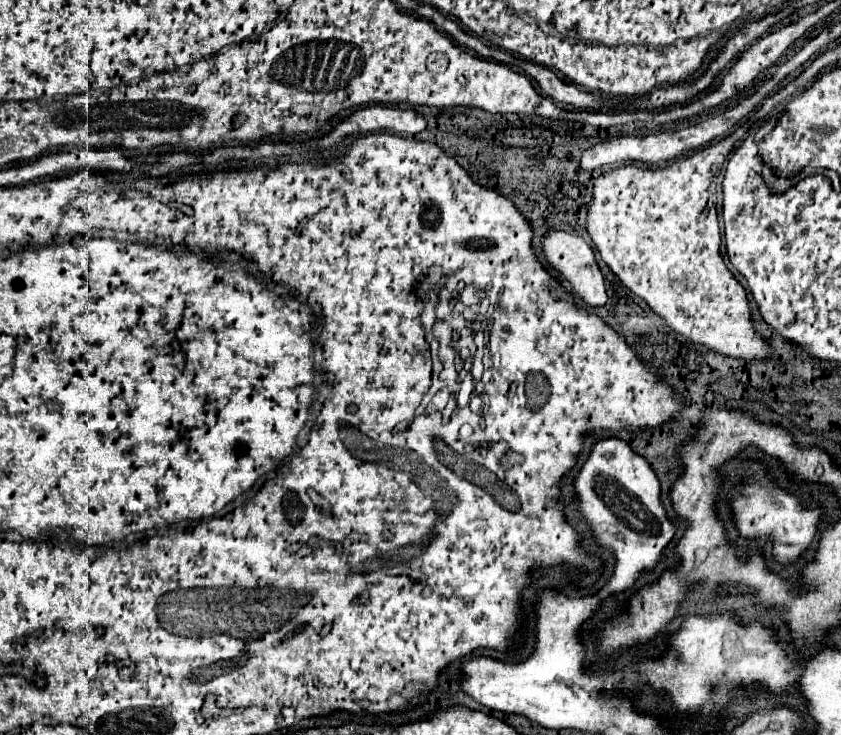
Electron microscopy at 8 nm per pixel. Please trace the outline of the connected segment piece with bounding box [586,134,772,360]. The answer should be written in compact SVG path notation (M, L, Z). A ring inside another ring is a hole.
M728 134L726 138L700 148L690 156L678 158L664 168L642 168L636 164L628 164L604 172L594 180L594 194L588 206L586 230L604 264L618 276L618 280L626 288L646 300L646 304L658 316L662 316L670 328L726 356L754 360L770 356L772 348L754 332L746 290L734 280L724 264L724 258L720 256L718 212L708 204L712 166L726 162L736 142L736 134Z

